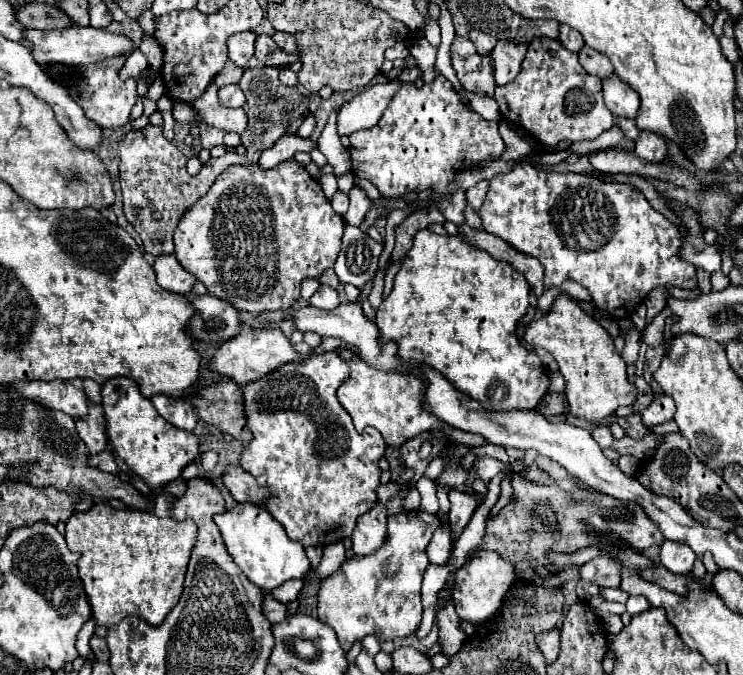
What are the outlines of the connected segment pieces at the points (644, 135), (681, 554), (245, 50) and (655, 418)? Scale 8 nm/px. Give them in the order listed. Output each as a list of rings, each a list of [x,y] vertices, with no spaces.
[[[642,131],[638,141],[634,143],[634,153],[646,161],[666,161],[668,145],[660,135],[656,135],[652,131]]]
[[[664,541],[662,543],[662,553],[660,553],[660,563],[676,575],[684,575],[692,571],[696,555],[688,545],[676,543],[676,541]]]
[[[252,31],[234,33],[228,39],[228,57],[238,67],[244,67],[248,63],[248,59],[254,55],[254,41],[256,41],[256,33],[252,33]]]
[[[654,393],[652,405],[640,413],[642,423],[646,429],[652,429],[664,421],[670,421],[674,417],[674,403],[670,403],[670,397],[664,393]]]

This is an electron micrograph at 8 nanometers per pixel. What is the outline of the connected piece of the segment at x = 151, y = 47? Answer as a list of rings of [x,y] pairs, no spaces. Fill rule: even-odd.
[[[146,35],[144,39],[142,39],[142,43],[140,43],[140,51],[146,55],[146,59],[148,59],[148,63],[150,63],[150,67],[154,69],[154,73],[156,73],[156,77],[162,77],[162,65],[164,65],[164,61],[162,61],[162,47],[154,41],[154,37],[150,37],[150,35]]]

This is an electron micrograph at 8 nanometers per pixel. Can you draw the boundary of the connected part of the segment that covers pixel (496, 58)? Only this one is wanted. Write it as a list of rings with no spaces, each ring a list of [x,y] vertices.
[[[498,43],[492,49],[490,57],[494,61],[492,67],[494,67],[494,81],[496,81],[496,85],[506,85],[518,75],[524,55],[526,55],[526,45]]]

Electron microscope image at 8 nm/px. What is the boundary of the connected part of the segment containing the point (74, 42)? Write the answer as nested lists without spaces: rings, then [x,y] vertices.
[[[74,25],[70,29],[64,29],[64,31],[48,31],[48,33],[28,29],[24,35],[34,45],[32,57],[38,63],[56,61],[56,63],[64,63],[64,65],[90,65],[90,63],[98,63],[106,57],[118,57],[122,53],[130,55],[134,49],[138,49],[134,45],[134,41],[128,39],[126,35],[122,35],[122,33],[110,33],[110,31],[104,31],[104,29],[78,27],[78,25]]]

